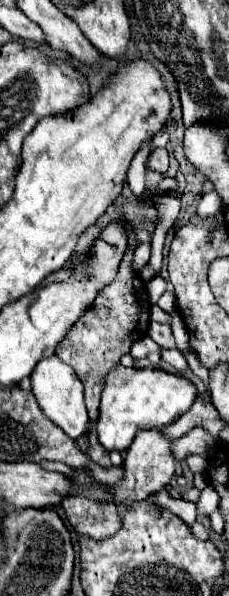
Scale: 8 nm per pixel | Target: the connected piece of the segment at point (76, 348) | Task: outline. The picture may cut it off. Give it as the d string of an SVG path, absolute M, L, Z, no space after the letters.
M131 239L131 249L125 253L115 281L111 285L107 285L97 295L93 305L75 321L75 325L69 329L65 339L55 349L55 355L63 363L67 363L75 369L77 377L81 379L81 383L85 387L85 405L89 411L91 425L99 417L99 395L103 389L103 377L119 365L121 355L129 353L133 341L147 335L147 327L149 327L147 293L137 293L135 285L133 285L137 279L135 271L131 269L131 255L133 255L135 247L137 247L137 239Z

